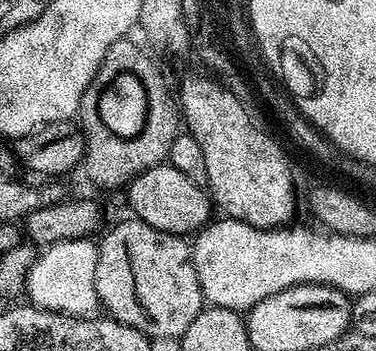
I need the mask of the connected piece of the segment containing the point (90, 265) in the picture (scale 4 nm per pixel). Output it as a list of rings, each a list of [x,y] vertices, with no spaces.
[[[92,239],[62,241],[45,246],[39,252],[28,274],[27,302],[43,311],[57,311],[59,315],[92,317],[100,307],[100,298],[94,285],[98,261],[98,247]]]

